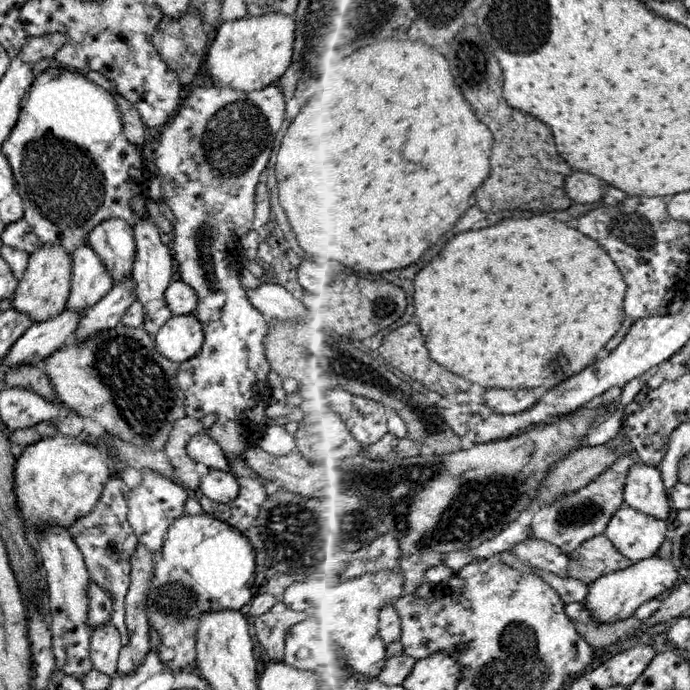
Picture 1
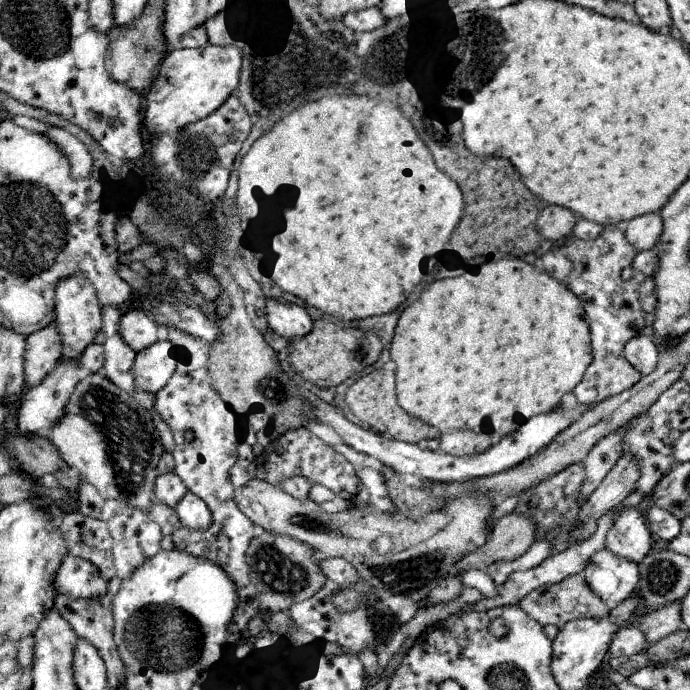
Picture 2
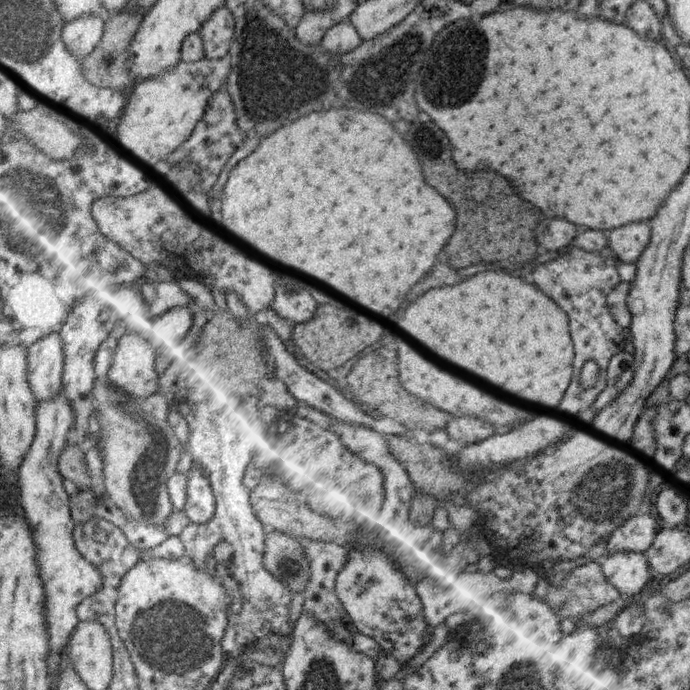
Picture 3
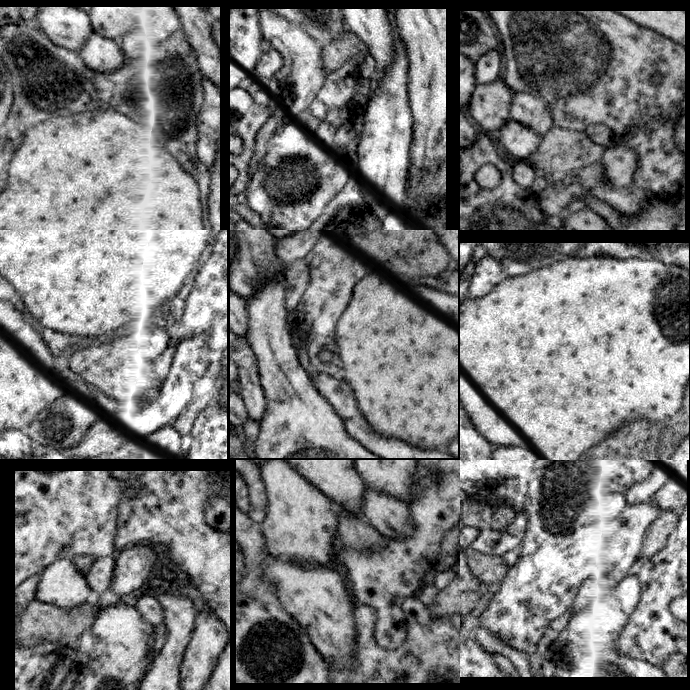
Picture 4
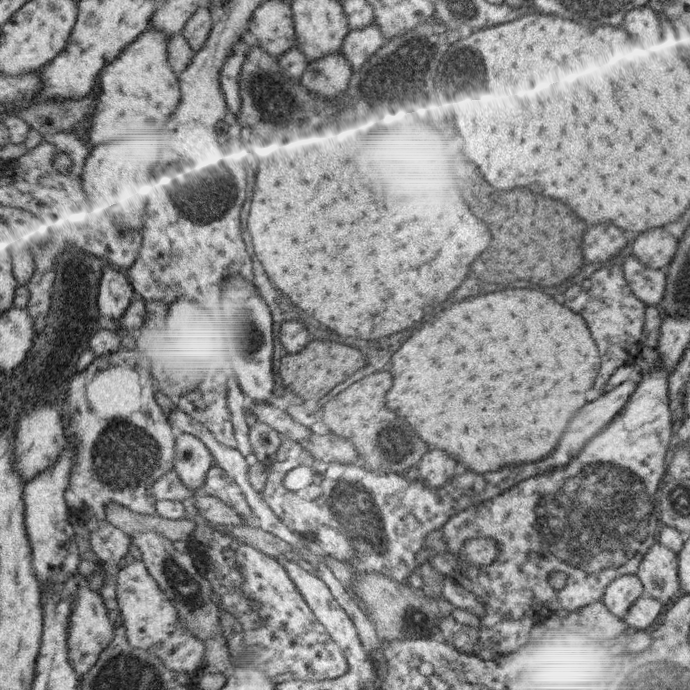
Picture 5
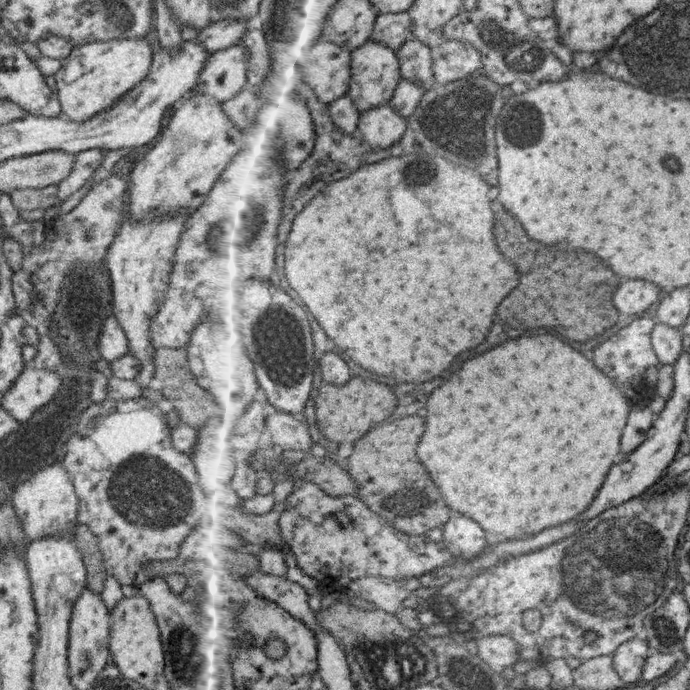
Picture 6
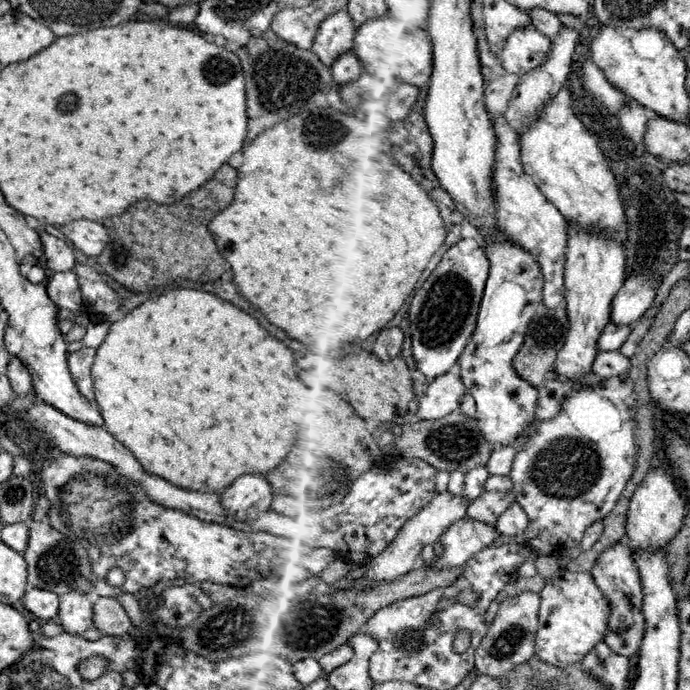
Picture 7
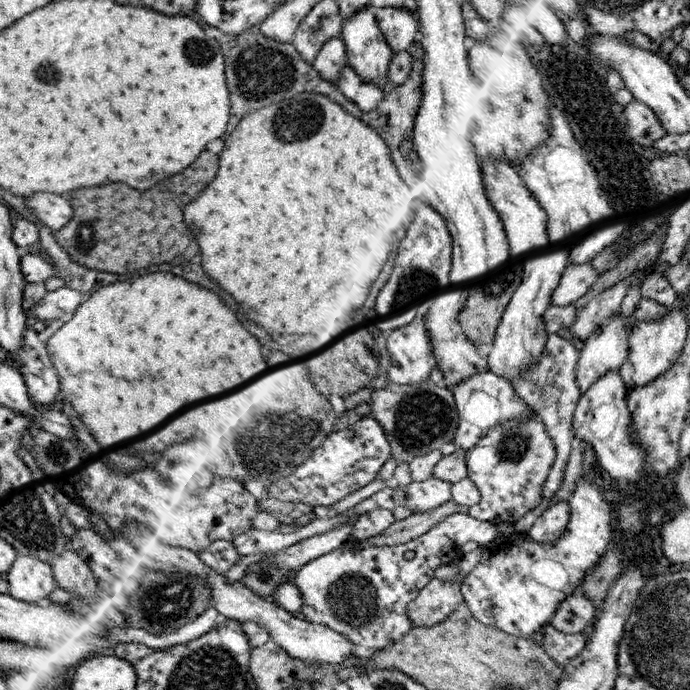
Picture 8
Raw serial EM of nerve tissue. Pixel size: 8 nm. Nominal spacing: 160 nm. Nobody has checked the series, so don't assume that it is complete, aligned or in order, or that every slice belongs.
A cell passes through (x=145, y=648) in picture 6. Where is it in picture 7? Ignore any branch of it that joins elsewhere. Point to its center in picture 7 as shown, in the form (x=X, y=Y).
(x=571, y=614)

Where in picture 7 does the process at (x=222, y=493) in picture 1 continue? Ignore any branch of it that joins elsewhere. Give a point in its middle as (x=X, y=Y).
(x=504, y=406)

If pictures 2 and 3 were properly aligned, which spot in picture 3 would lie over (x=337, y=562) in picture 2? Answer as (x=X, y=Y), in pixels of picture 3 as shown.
(x=346, y=559)

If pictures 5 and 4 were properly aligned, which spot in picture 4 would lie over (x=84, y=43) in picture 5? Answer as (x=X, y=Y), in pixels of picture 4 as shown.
(x=355, y=495)

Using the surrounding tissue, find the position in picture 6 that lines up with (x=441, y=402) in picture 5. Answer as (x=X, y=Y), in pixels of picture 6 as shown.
(x=471, y=455)

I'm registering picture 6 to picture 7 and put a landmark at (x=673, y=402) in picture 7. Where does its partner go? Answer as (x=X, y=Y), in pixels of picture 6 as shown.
(x=43, y=425)

